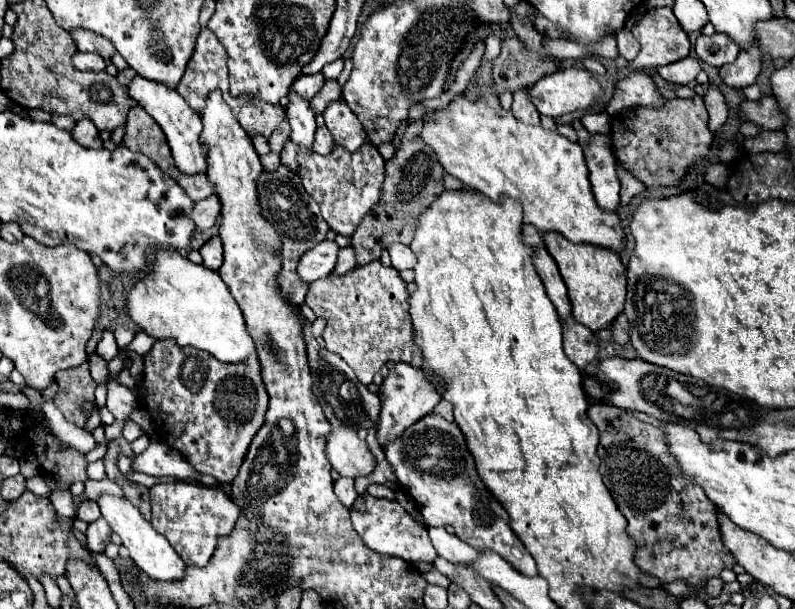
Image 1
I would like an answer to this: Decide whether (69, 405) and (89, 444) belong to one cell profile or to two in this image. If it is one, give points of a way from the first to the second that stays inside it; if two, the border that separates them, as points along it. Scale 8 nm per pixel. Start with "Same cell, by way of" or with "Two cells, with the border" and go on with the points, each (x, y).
Two cells, with the border (53, 401), (60, 410), (60, 413), (70, 423), (75, 424), (79, 428), (86, 429)

